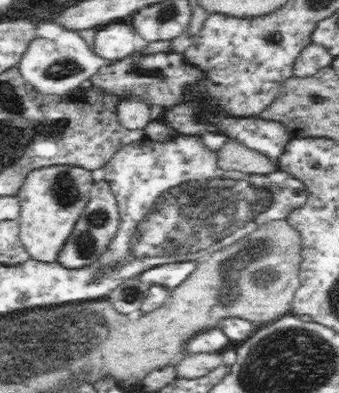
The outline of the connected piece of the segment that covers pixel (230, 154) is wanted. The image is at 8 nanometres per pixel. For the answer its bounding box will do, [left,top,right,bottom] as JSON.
[217,137,278,174]

